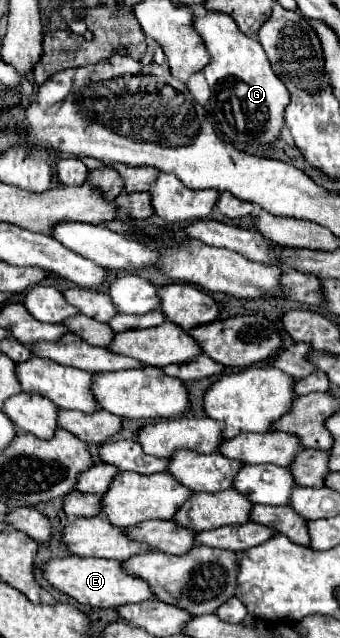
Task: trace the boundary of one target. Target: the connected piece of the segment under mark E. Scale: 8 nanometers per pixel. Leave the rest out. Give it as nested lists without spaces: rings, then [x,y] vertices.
[[[69,555],[61,559],[51,559],[43,565],[43,577],[61,593],[73,597],[75,601],[91,607],[103,607],[103,609],[113,609],[117,605],[125,603],[141,603],[145,599],[151,599],[149,587],[141,583],[139,579],[133,579],[131,575],[125,575],[121,571],[121,563],[115,560],[79,557]]]

